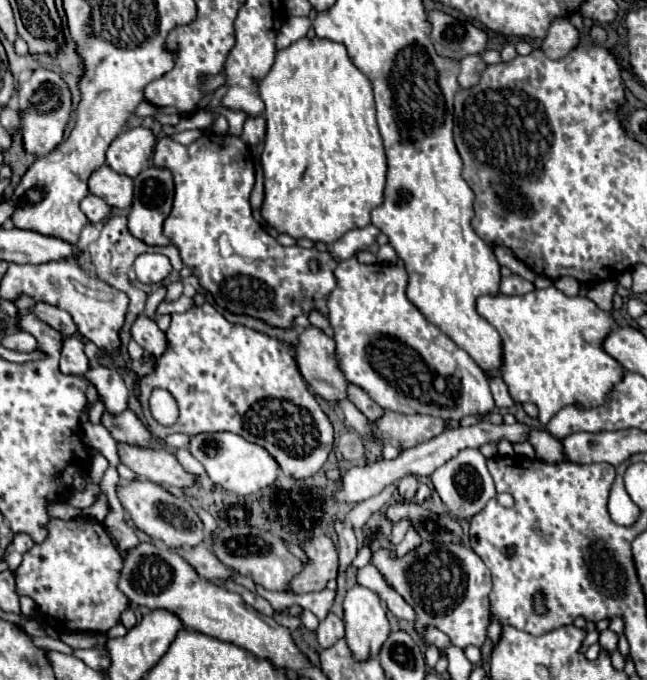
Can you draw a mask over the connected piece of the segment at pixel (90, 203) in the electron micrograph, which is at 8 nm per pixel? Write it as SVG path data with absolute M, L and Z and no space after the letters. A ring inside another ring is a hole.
M89 194L89 196L81 202L81 210L83 210L85 216L89 218L89 222L97 224L97 222L101 222L101 220L105 220L105 218L109 216L109 210L111 210L111 208L109 208L101 198Z

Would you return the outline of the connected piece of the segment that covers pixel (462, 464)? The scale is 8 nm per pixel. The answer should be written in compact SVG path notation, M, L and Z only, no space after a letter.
M465 448L463 452L459 452L459 456L451 458L447 464L439 466L433 474L431 474L433 486L439 494L439 498L443 500L443 504L457 516L457 518L465 518L469 520L471 516L475 516L489 498L495 496L495 486L491 480L491 474L485 466L485 456L475 450L475 448Z

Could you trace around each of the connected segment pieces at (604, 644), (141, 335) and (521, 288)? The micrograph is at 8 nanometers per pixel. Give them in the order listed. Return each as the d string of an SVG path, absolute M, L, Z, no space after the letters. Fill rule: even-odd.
M607 628L607 630L601 632L601 636L599 636L599 646L601 646L607 654L613 654L613 652L617 650L617 634Z
M139 316L135 320L135 324L131 326L131 336L139 346L143 346L143 350L147 350L155 358L167 352L167 334L155 324L155 320L147 316Z
M511 274L511 276L507 276L507 278L501 278L501 288L499 288L503 294L527 294L527 292L533 292L535 290L535 286L529 282L529 280L525 280L525 278L521 278L521 276L517 276L517 274Z

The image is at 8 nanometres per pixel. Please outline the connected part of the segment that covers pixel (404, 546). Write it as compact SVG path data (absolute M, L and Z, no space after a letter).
M409 530L405 534L405 538L395 546L395 556L405 556L407 552L411 552L411 548L417 548L421 544L421 538L415 530Z

